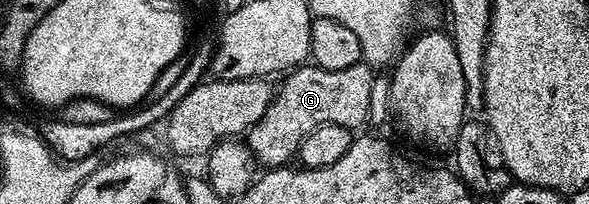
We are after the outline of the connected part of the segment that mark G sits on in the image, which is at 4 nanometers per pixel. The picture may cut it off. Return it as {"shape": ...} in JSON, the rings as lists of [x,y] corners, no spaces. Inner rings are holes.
{"shape":[[[362,61],[351,69],[323,69],[316,65],[294,67],[284,76],[285,84],[276,88],[267,113],[247,132],[247,146],[254,160],[262,168],[276,169],[286,166],[289,158],[296,156],[306,135],[328,123],[350,129],[366,126],[371,102],[371,87],[375,78],[374,68]]]}

